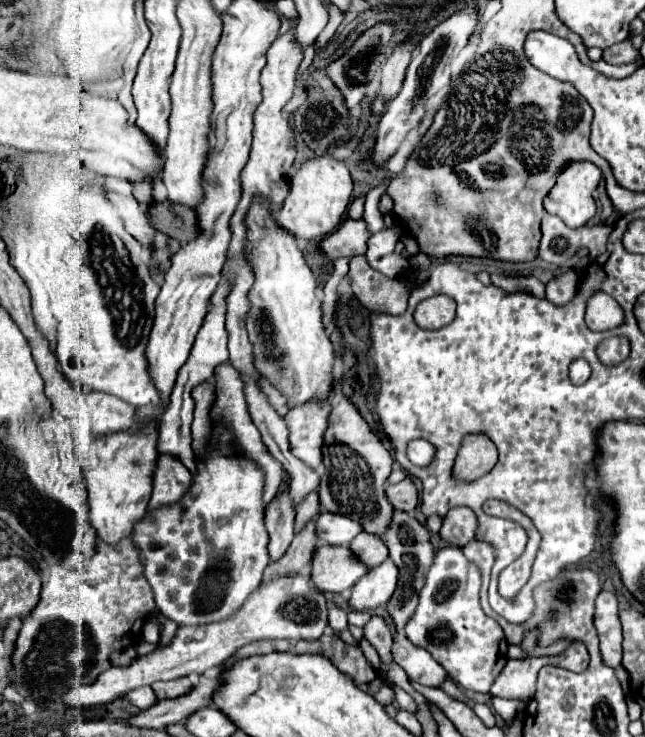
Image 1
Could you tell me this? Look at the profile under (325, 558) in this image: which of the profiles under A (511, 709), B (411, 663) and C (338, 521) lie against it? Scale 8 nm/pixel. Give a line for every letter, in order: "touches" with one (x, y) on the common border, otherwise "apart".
A: apart
B: apart
C: touches (334, 544)

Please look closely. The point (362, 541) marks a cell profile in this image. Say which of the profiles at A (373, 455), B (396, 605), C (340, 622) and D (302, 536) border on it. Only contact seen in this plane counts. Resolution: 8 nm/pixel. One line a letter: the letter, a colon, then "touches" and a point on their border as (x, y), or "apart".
A: touches (373, 533)
B: touches (387, 545)
C: apart
D: apart

